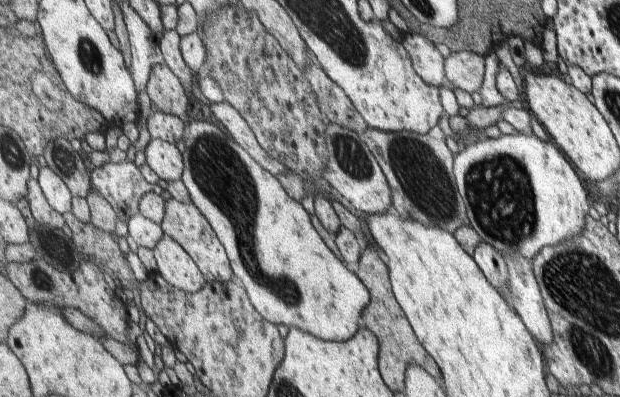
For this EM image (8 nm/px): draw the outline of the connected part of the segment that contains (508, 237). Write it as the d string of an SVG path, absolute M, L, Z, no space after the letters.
M519 131L515 135L503 134L498 138L487 138L471 144L457 154L454 161L457 192L463 197L470 223L482 241L489 242L489 245L495 246L503 254L511 254L511 249L515 249L515 256L531 263L543 248L558 246L580 236L585 231L592 204L575 167L567 161L565 153L562 153L553 139L549 140L541 141L533 134Z

